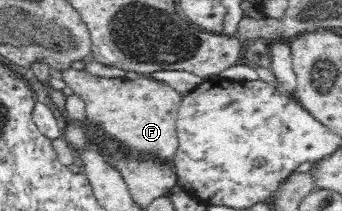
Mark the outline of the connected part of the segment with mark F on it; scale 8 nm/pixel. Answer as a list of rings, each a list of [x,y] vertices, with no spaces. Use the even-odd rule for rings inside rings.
[[[72,68],[55,72],[73,89],[85,103],[87,119],[101,130],[105,136],[113,139],[127,152],[135,155],[155,157],[172,165],[178,147],[177,120],[183,95],[172,86],[151,79],[148,75],[134,80],[127,78],[105,78],[91,75],[84,70]]]

